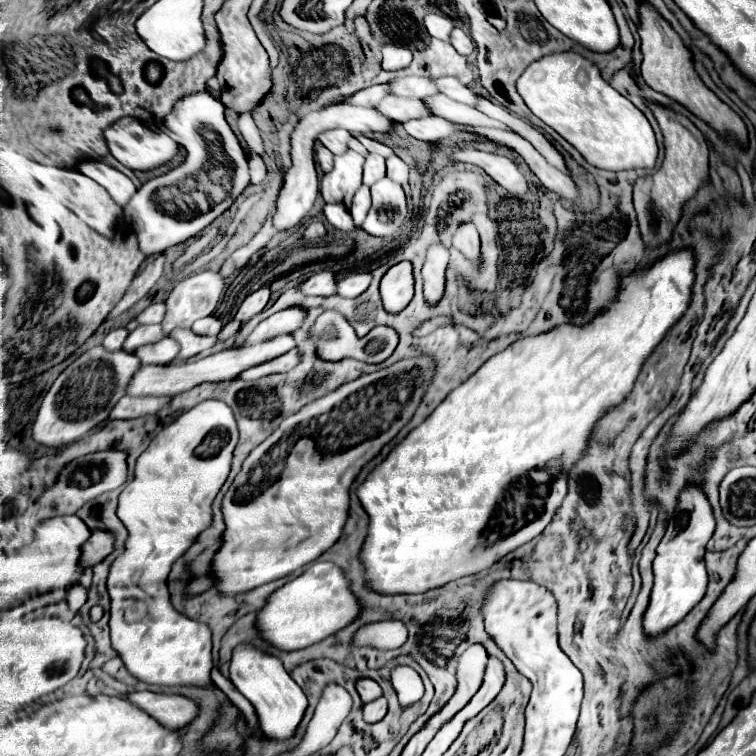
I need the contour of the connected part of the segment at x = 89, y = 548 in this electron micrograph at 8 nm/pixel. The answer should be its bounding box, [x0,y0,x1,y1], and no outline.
[80,531,112,567]

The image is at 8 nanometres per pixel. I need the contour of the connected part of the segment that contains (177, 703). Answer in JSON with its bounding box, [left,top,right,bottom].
[126,691,196,729]

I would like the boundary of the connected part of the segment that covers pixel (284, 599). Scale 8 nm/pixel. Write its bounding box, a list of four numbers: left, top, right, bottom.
[256,563,358,651]

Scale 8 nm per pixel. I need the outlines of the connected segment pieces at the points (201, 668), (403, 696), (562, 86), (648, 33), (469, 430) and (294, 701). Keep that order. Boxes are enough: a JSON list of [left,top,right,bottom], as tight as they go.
[[108,399,238,687],[392,667,424,709],[516,51,658,171],[640,5,748,147],[356,251,694,595],[230,645,308,741]]

